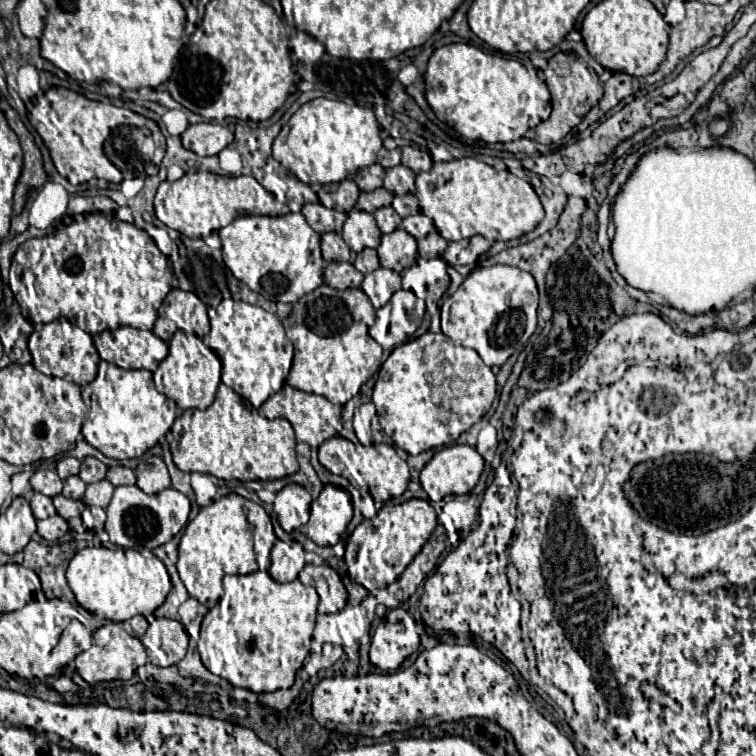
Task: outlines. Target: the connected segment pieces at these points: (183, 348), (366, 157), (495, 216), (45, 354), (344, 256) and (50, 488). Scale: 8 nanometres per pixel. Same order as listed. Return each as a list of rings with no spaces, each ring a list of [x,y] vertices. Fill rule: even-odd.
[[[176,331],[172,341],[168,343],[170,353],[153,372],[153,381],[156,389],[174,399],[180,409],[208,409],[216,397],[216,389],[220,385],[220,359],[218,355],[208,349],[202,339],[190,339],[184,331]]]
[[[326,97],[314,99],[304,103],[292,117],[290,121],[282,127],[280,135],[274,139],[272,155],[276,161],[282,163],[284,169],[294,173],[302,183],[314,185],[314,183],[340,183],[354,175],[356,171],[374,165],[376,163],[376,153],[382,149],[382,139],[380,139],[380,125],[374,117],[374,111],[368,107],[358,107],[358,105],[346,105],[344,101],[332,101]]]
[[[473,157],[434,163],[428,173],[418,173],[416,197],[422,213],[432,217],[446,241],[460,241],[474,235],[490,241],[510,241],[532,231],[544,219],[540,199],[528,181],[512,175],[508,169],[498,171]]]
[[[56,319],[52,323],[46,323],[41,330],[34,331],[28,339],[28,348],[32,364],[45,375],[60,377],[82,387],[96,379],[100,355],[92,343],[92,337],[86,331],[70,325],[66,319]]]
[[[324,233],[322,235],[322,257],[326,261],[350,261],[352,253],[340,235]]]
[[[38,469],[32,477],[30,477],[30,485],[34,491],[48,495],[48,497],[56,497],[58,493],[62,493],[62,479],[58,477],[56,471],[48,471],[48,469]]]

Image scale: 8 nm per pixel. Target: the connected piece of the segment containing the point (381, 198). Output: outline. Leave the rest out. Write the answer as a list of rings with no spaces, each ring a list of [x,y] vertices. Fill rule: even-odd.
[[[380,187],[380,189],[374,189],[370,193],[360,193],[360,199],[356,203],[356,209],[374,213],[376,209],[380,209],[384,205],[390,205],[390,203],[392,203],[392,193],[386,191],[384,187]]]

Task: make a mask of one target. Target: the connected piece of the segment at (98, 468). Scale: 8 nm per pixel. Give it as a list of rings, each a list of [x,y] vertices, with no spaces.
[[[86,457],[82,461],[80,467],[80,475],[78,475],[84,483],[98,483],[102,479],[106,479],[106,465],[102,461],[98,461],[96,457]]]

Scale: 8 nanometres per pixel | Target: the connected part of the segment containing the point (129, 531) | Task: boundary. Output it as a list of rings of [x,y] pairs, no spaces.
[[[136,485],[132,487],[116,487],[114,497],[110,505],[106,507],[108,519],[106,519],[106,531],[110,535],[110,541],[124,549],[156,549],[164,543],[168,543],[188,521],[190,513],[190,501],[184,493],[168,487],[160,493],[146,495]]]

